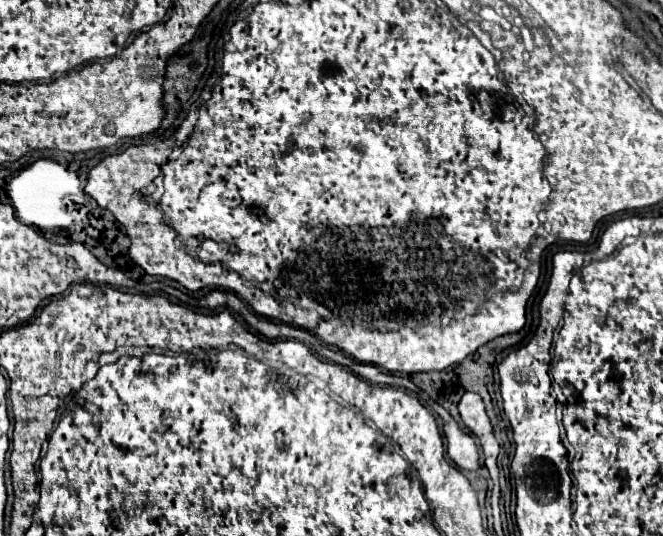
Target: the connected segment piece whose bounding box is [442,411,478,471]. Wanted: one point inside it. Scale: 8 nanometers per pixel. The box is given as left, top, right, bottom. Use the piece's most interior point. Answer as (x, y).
(462, 449)

